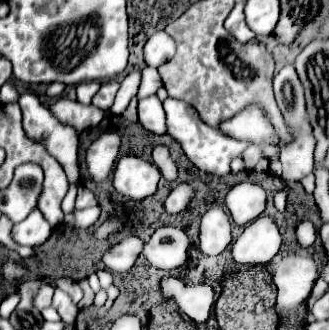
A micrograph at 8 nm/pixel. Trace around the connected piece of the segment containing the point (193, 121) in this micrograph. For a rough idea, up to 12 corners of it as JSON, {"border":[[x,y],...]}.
{"border":[[164,100],[166,128],[186,138],[192,164],[214,176],[252,142],[206,126],[196,110]]}

